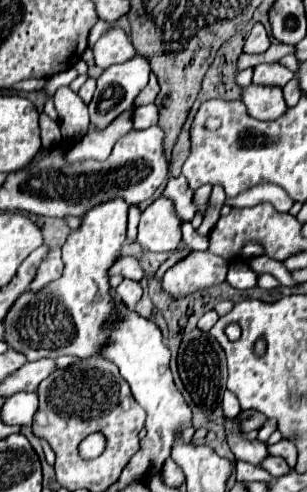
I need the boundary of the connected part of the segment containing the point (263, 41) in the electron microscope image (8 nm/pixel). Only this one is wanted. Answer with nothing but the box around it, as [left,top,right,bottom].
[244,23,270,53]

